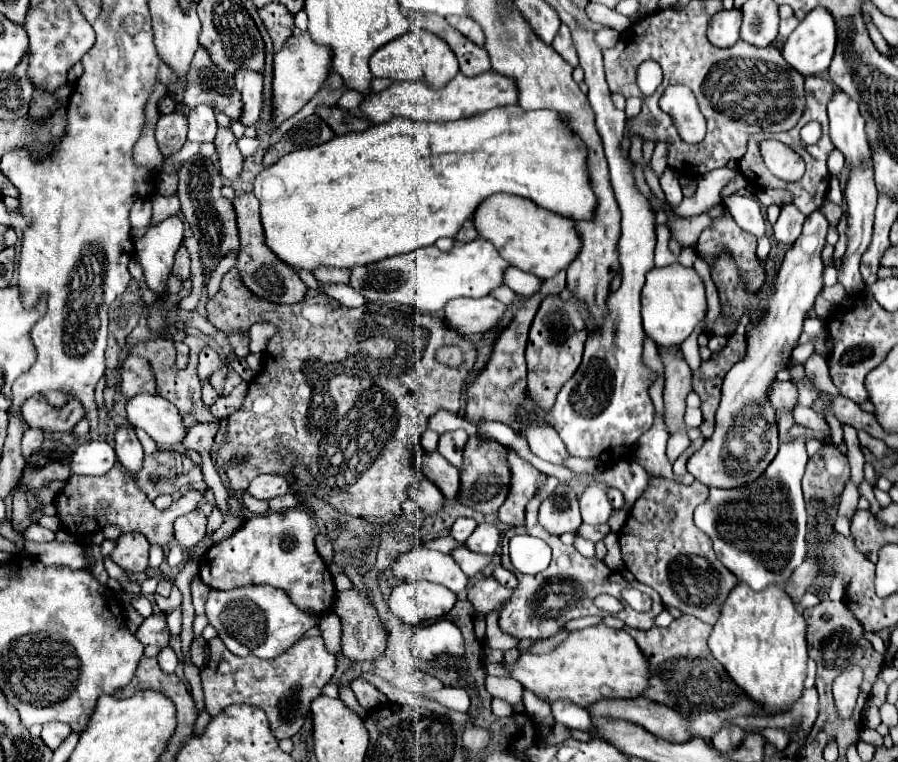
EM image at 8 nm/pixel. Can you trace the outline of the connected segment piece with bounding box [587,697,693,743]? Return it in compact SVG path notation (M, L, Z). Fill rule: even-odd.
M605 699L599 703L593 703L587 707L591 715L601 717L613 717L613 719L625 719L631 723L637 723L645 727L655 737L661 737L671 743L685 743L693 735L689 727L685 727L685 721L677 711L669 707L661 707L661 703L653 703L651 699Z

